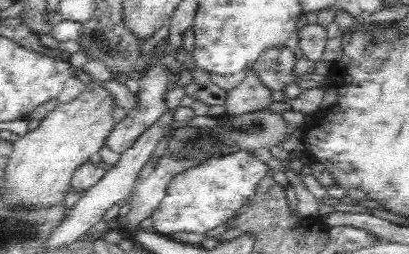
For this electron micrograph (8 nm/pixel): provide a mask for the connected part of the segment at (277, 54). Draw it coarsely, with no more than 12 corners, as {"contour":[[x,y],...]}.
{"contour":[[285,46],[264,49],[248,70],[270,92],[286,99],[286,86],[300,83],[297,60]]}

